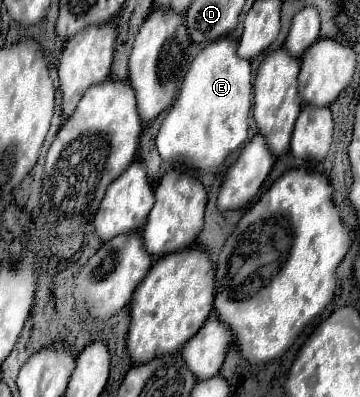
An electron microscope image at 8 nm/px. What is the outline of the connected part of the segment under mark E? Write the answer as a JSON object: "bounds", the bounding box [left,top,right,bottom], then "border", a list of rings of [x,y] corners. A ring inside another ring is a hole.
{"bounds":[155,37,253,171],"border":[[[221,37],[213,43],[209,43],[191,63],[179,95],[175,99],[175,103],[171,105],[171,109],[167,111],[161,129],[157,133],[155,145],[157,151],[161,155],[163,161],[179,161],[179,163],[187,163],[187,165],[195,165],[195,169],[201,171],[217,171],[225,157],[229,153],[233,153],[235,149],[239,149],[245,139],[247,139],[247,121],[249,121],[249,111],[251,111],[251,93],[253,93],[253,85],[251,85],[251,67],[247,59],[241,59],[237,55],[237,41],[235,39],[227,39]]]}

